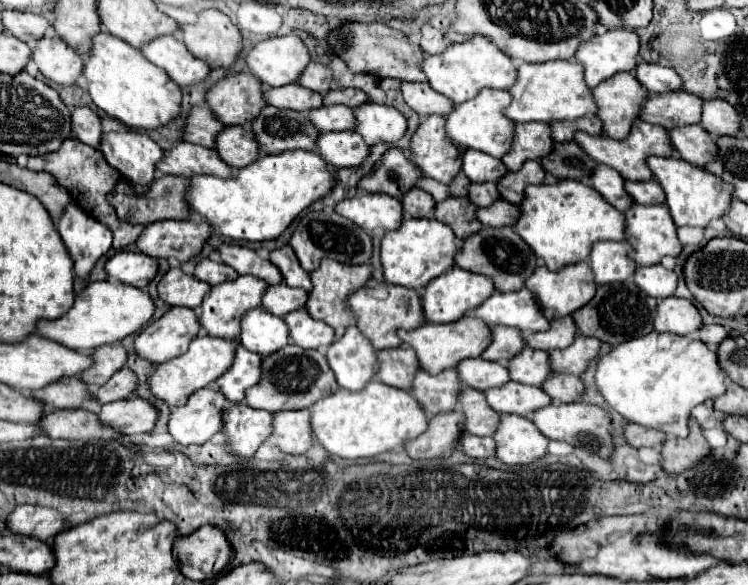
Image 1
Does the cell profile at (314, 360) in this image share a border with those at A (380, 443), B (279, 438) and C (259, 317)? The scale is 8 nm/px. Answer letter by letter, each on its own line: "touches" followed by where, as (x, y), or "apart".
A: touches (324, 396)
B: touches (290, 409)
C: touches (276, 350)

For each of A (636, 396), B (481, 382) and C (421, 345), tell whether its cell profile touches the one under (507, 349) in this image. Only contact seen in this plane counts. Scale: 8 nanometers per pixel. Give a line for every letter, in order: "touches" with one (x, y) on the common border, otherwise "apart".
A: apart
B: touches (492, 361)
C: touches (487, 343)

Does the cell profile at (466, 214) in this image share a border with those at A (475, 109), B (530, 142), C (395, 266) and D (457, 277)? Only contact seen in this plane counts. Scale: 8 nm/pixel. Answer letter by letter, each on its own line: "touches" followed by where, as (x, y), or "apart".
A: apart
B: apart
C: touches (447, 225)
D: apart

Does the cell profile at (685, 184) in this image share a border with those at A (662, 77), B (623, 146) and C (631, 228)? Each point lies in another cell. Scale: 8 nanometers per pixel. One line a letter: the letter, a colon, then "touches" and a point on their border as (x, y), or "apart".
A: apart
B: touches (654, 155)
C: touches (674, 223)

